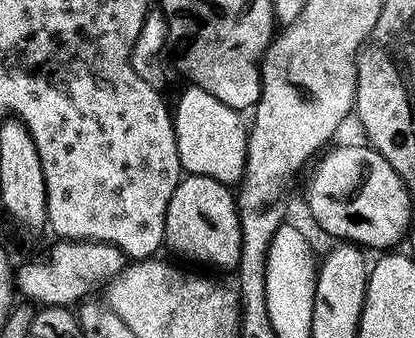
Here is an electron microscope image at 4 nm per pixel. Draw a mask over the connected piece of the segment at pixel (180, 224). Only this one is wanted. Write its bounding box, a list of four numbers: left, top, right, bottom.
[164,176,242,268]

